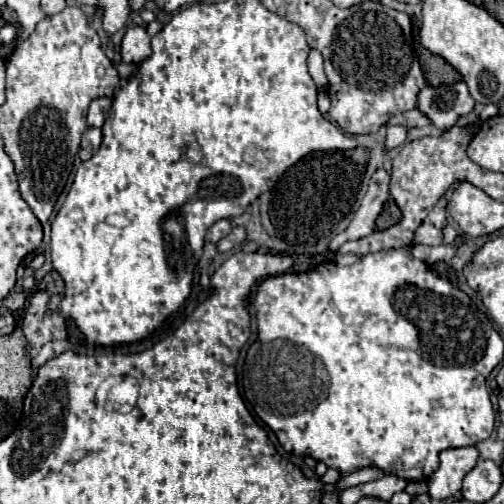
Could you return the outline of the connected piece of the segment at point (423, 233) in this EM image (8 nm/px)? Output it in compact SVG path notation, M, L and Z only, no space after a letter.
M421 223L415 229L415 243L423 243L423 245L441 245L443 241L443 233L441 229L437 229L431 223Z

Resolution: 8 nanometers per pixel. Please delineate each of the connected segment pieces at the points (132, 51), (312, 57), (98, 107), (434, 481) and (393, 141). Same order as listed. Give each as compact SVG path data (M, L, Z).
M129 27L121 41L121 57L125 63L141 63L151 55L151 37L145 27Z
M311 49L307 65L309 65L309 75L313 77L317 89L325 89L327 87L327 77L323 73L323 57L321 57L321 53L317 53L315 49Z
M111 97L93 99L91 105L89 105L89 115L87 115L89 127L101 127L107 113L109 113L109 109L111 109Z
M459 447L459 449L445 449L441 453L441 463L437 471L427 479L429 497L433 499L449 499L461 489L463 477L473 469L477 463L477 449L475 447Z
M391 125L387 131L385 145L387 145L387 149L395 149L395 147L403 145L407 141L407 137L409 137L409 129L405 125Z

